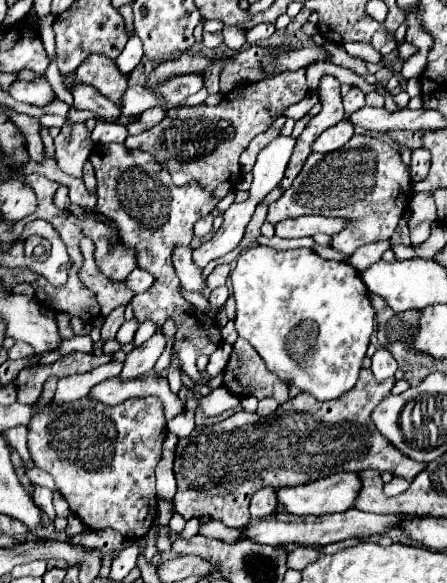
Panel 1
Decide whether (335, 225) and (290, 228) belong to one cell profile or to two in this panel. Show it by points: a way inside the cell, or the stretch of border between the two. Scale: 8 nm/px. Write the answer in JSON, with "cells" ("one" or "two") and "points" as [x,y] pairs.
{"cells":"one","points":[[310,223]]}

